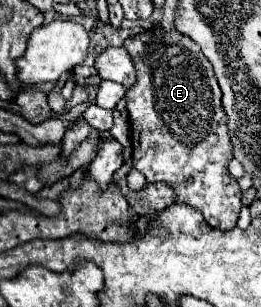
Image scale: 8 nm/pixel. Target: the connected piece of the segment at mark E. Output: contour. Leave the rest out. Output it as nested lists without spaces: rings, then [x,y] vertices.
[[[154,26],[142,34],[130,36],[122,44],[134,62],[136,84],[126,92],[128,120],[132,128],[132,162],[138,172],[146,176],[148,182],[164,182],[172,186],[176,194],[174,204],[186,204],[204,216],[208,226],[230,230],[236,226],[240,214],[240,186],[236,178],[228,172],[228,162],[232,160],[232,146],[226,128],[226,114],[220,104],[220,88],[212,72],[210,62],[202,54],[200,46],[178,30],[162,30]]]

